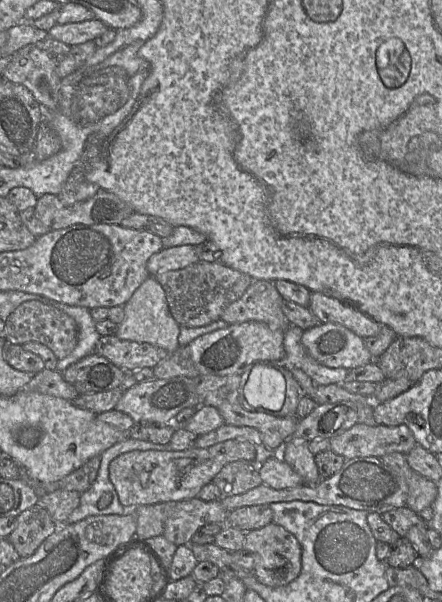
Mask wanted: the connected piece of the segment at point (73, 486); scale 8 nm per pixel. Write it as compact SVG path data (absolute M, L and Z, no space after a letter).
M100 456L93 457L82 467L73 471L63 479L52 483L41 483L39 481L32 480L28 477L26 471L21 467L19 467L19 478L27 482L27 484L35 490L39 498L40 495L45 495L46 493L55 490L77 491L78 493L82 494L88 490L96 480L100 461Z

